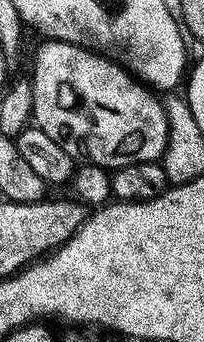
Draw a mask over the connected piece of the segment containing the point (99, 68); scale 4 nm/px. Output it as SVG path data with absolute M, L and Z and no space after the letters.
M46 42L33 67L33 119L67 154L106 169L164 160L169 127L165 104L124 67L84 47Z

